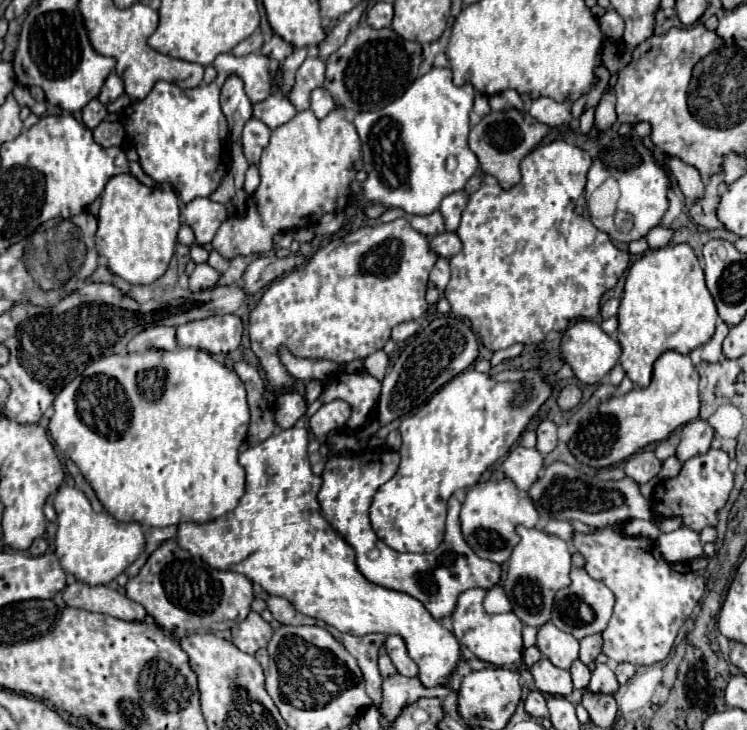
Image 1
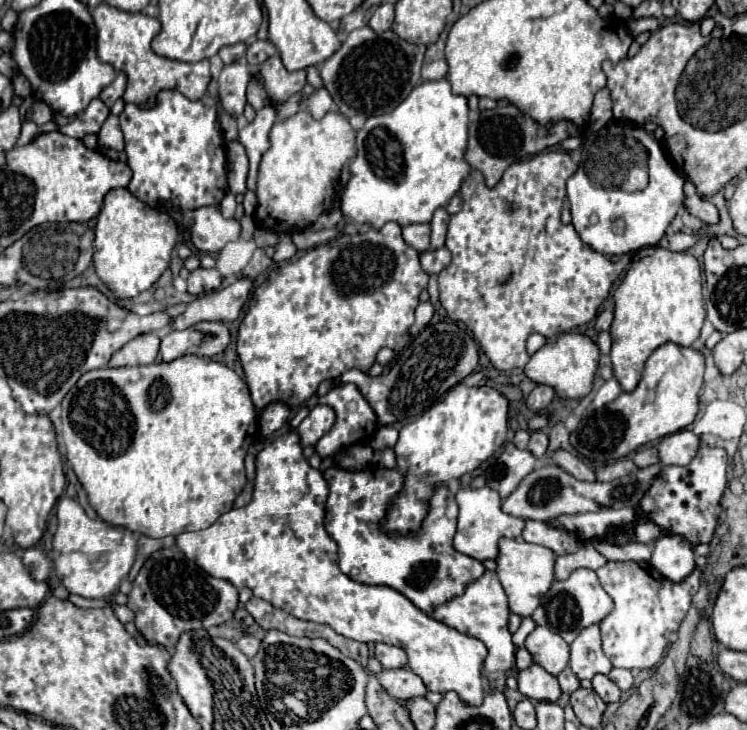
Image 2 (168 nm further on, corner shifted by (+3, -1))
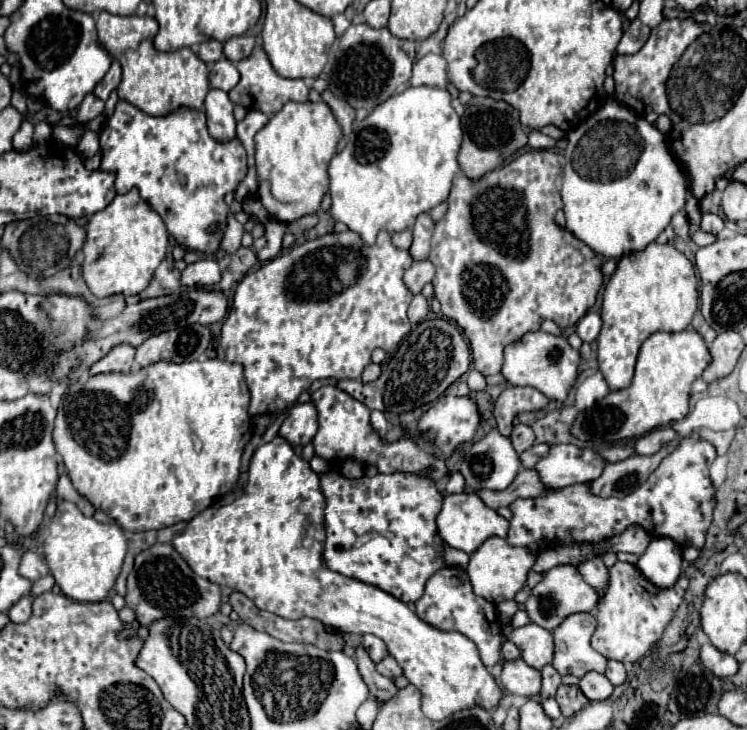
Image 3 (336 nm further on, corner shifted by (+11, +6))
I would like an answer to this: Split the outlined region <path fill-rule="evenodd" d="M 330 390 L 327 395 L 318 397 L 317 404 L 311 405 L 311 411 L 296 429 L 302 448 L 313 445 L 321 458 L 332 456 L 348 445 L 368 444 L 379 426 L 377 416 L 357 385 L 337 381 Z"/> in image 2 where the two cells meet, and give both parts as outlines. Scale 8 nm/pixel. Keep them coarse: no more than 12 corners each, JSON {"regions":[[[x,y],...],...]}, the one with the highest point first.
{"regions":[[[337,381],[318,404],[337,421],[314,446],[321,458],[368,444],[379,426],[357,385]],[[325,404],[311,411],[297,427],[302,448],[315,446],[337,421]]]}

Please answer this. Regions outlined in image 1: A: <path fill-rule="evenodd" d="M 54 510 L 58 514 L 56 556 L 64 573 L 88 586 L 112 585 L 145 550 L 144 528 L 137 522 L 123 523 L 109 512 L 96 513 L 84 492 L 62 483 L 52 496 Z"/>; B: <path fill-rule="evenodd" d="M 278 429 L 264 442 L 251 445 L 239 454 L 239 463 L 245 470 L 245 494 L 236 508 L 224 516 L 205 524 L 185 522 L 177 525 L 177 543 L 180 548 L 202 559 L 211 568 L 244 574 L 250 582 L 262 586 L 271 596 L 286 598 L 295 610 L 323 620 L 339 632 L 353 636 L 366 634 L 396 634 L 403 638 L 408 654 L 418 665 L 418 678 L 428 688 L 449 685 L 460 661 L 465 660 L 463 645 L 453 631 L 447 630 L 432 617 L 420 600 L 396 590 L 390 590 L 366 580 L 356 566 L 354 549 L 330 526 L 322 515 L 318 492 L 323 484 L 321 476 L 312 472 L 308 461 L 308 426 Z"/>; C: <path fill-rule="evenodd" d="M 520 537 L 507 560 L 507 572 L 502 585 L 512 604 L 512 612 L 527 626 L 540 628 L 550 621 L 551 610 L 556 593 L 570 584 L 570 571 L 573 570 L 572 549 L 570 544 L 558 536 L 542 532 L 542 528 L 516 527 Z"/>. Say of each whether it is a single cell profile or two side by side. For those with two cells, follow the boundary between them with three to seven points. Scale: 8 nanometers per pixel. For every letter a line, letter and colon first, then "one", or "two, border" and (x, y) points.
A: one
B: one
C: one

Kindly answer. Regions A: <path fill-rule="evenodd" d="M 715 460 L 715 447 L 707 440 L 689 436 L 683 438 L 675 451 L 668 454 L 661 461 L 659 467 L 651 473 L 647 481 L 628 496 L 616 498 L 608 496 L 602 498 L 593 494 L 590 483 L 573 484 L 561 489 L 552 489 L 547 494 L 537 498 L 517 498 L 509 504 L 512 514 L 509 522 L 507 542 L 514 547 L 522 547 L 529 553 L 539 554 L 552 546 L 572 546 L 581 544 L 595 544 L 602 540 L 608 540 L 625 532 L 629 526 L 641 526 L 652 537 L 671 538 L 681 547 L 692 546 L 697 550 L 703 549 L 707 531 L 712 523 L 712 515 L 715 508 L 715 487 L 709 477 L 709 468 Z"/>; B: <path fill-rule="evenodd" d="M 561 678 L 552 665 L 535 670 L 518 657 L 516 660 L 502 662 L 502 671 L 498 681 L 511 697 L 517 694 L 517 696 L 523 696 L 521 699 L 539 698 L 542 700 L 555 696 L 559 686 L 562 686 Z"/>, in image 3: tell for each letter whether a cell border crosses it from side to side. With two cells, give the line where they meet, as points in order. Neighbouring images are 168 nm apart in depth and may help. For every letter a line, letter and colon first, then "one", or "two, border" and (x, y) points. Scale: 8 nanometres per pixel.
A: one
B: two, border (540, 670), (541, 685), (537, 694), (538, 697)

